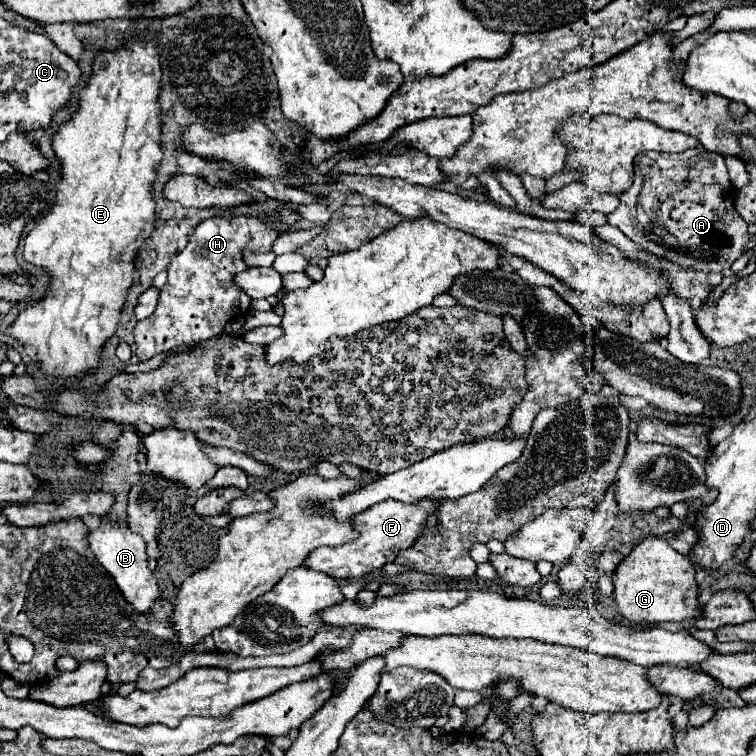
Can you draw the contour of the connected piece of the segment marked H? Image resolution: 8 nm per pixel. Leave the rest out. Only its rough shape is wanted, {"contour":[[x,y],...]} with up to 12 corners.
{"contour":[[258,217],[202,221],[168,267],[136,357],[202,343],[250,309],[242,251],[270,251]]}

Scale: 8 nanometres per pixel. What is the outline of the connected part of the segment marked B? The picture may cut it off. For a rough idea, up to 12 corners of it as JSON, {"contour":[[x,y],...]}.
{"contour":[[102,521],[90,549],[124,599],[148,613],[162,599],[146,543]]}

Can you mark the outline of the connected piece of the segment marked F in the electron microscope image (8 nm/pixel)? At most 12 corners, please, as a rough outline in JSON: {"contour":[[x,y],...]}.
{"contour":[[388,499],[356,515],[358,539],[304,563],[360,579],[424,535],[436,501]]}

